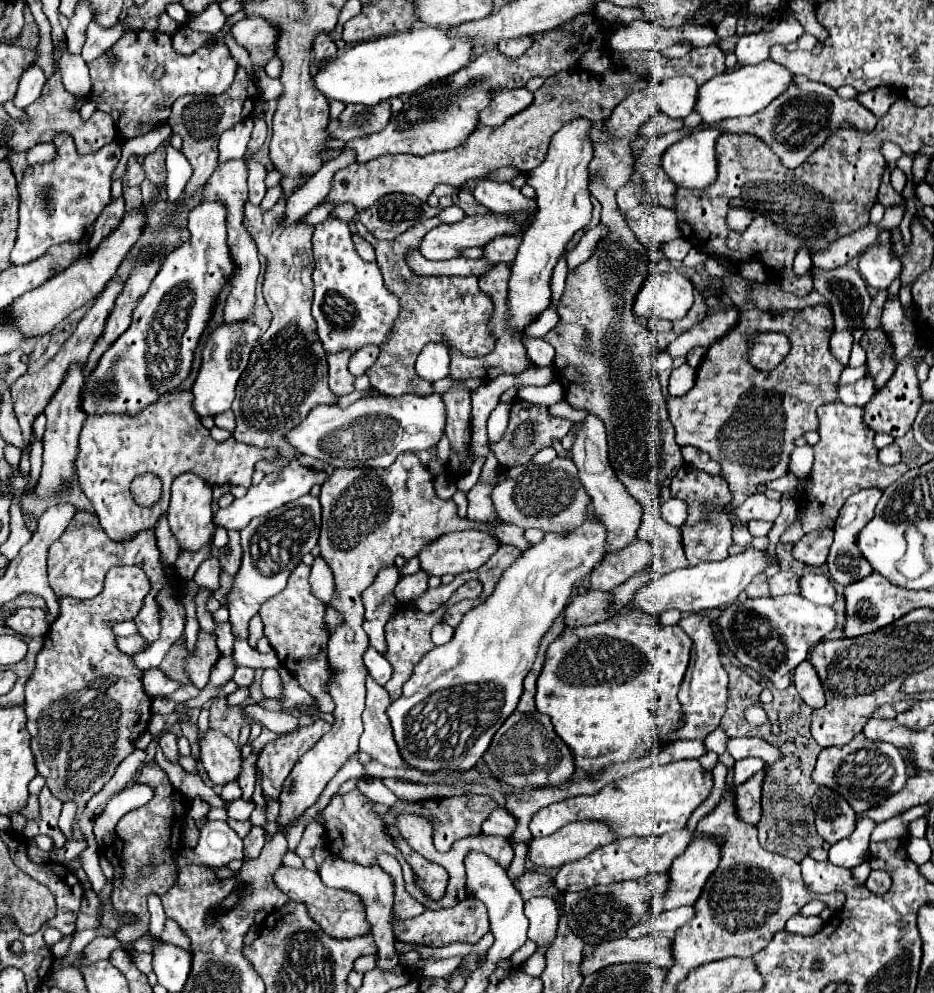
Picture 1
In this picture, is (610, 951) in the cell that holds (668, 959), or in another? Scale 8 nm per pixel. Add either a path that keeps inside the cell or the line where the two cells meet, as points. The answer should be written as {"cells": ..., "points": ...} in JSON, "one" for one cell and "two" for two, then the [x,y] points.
{"cells":"one","points":[[637,950]]}

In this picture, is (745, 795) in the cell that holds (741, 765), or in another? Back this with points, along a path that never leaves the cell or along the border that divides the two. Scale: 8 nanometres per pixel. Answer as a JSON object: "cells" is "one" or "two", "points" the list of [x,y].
{"cells":"two","points":[[738,786],[746,782],[746,780],[749,780],[752,776],[754,776],[754,774],[757,774],[760,770],[763,770],[765,768]]}

